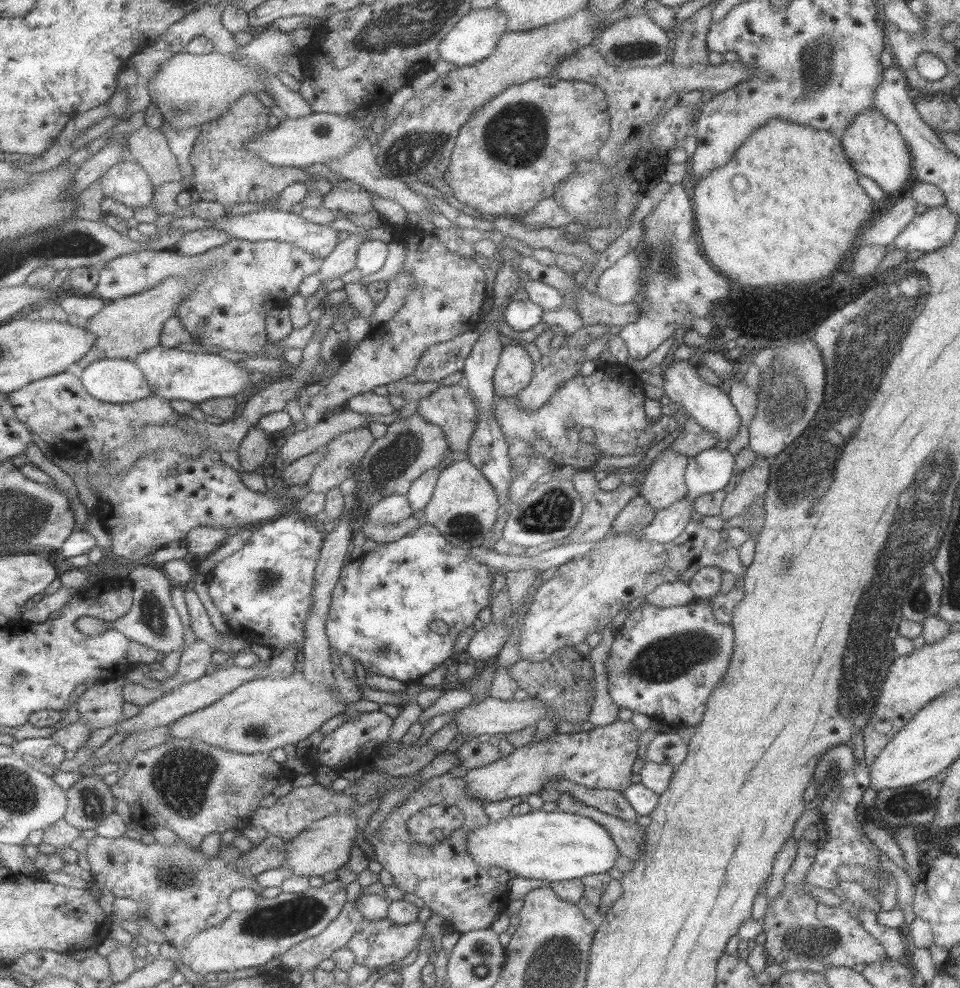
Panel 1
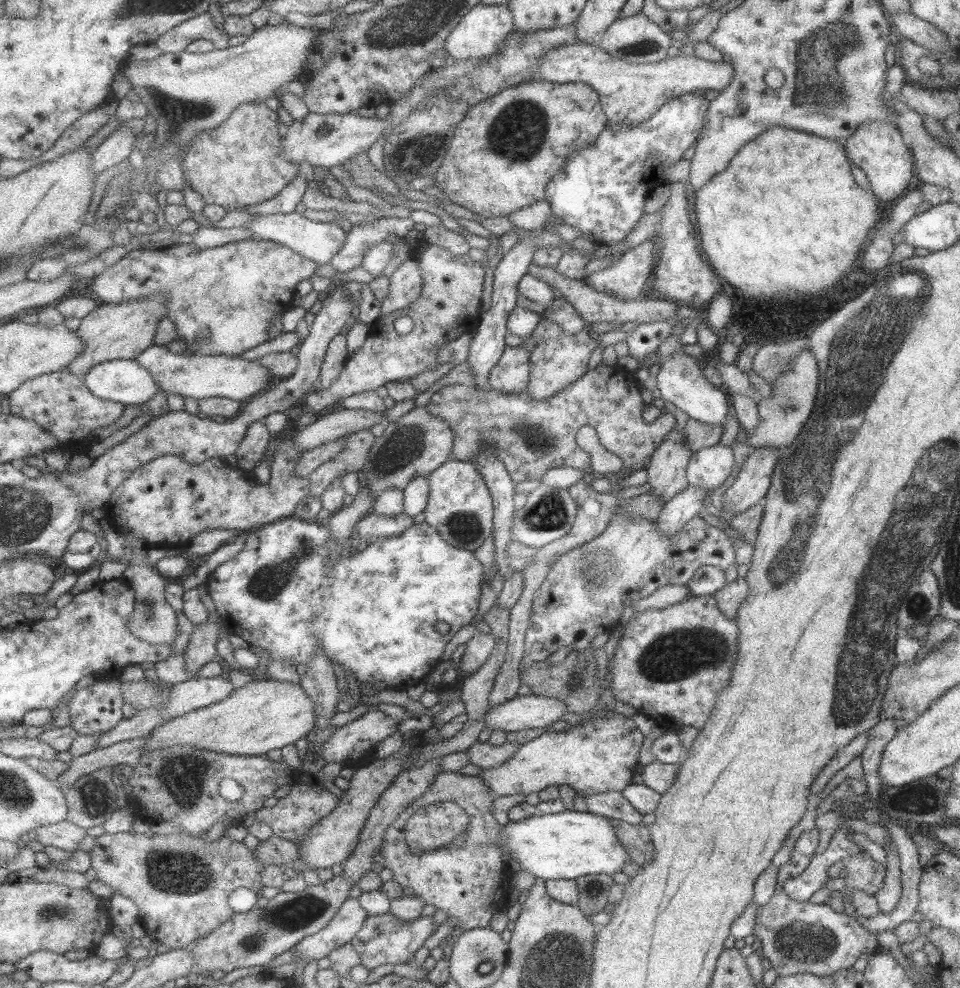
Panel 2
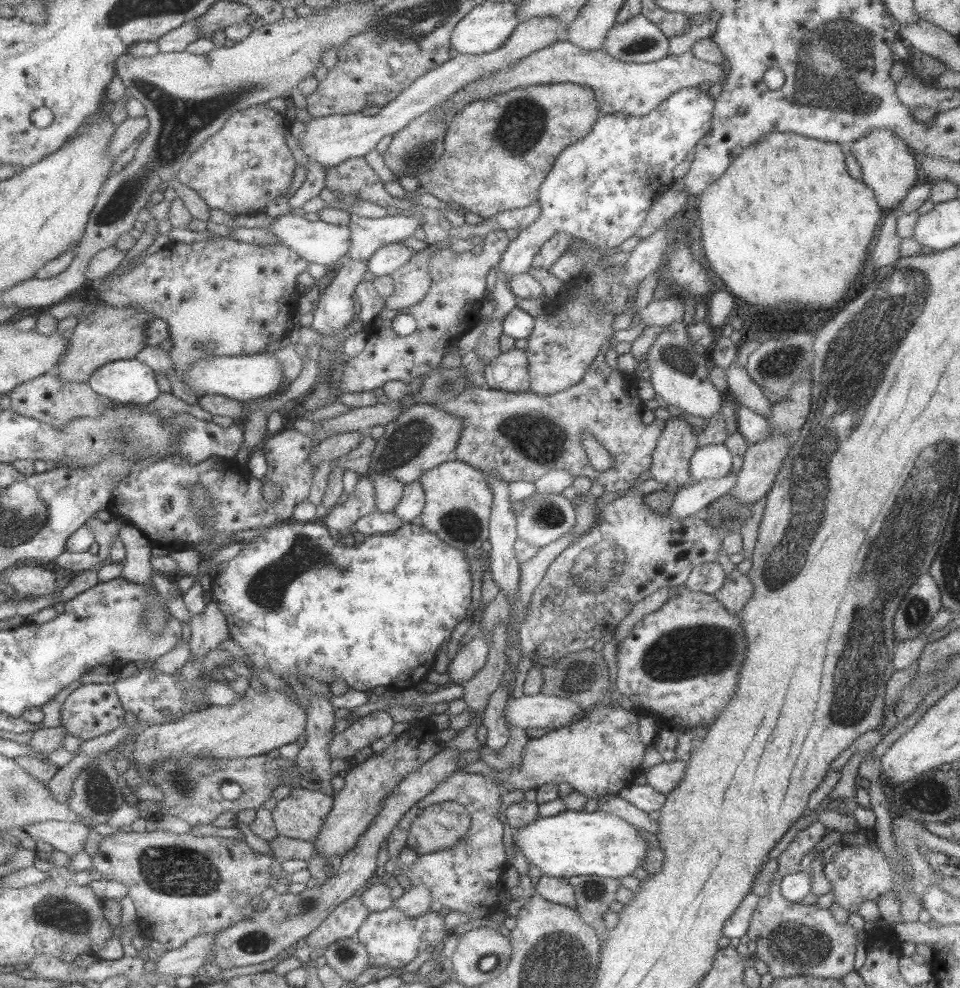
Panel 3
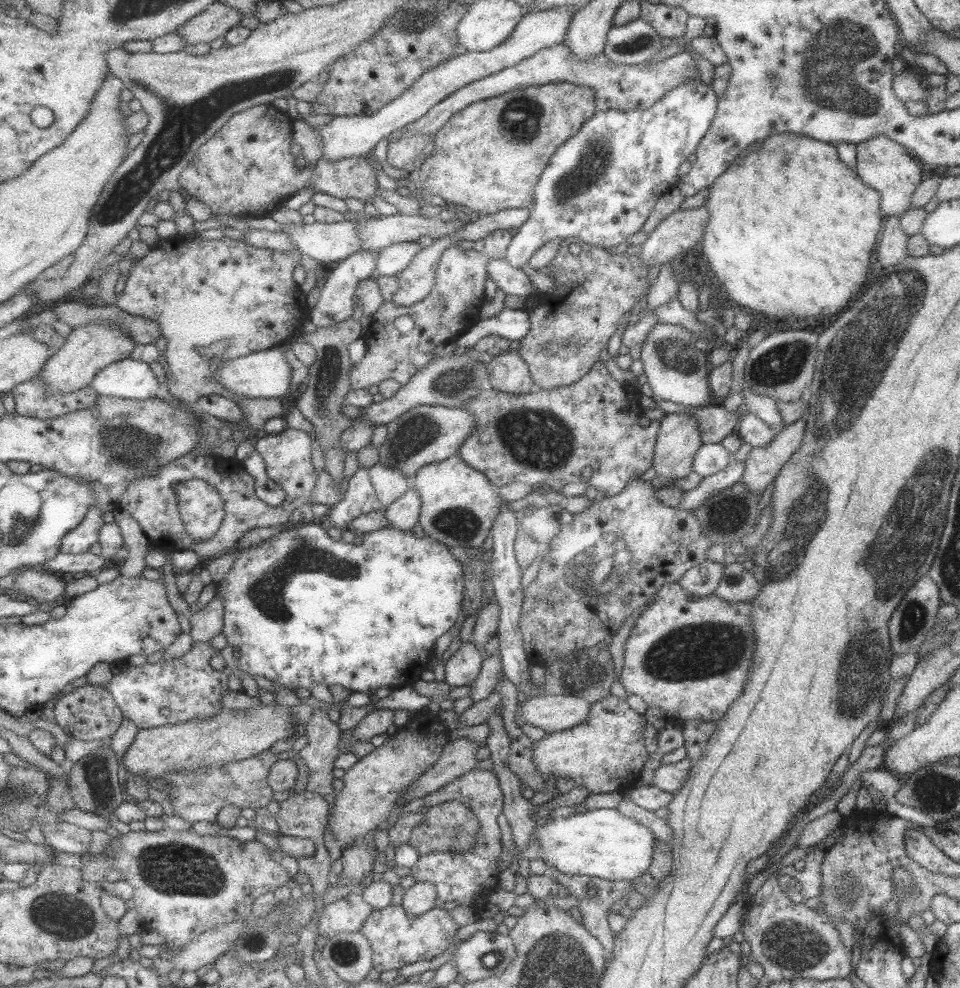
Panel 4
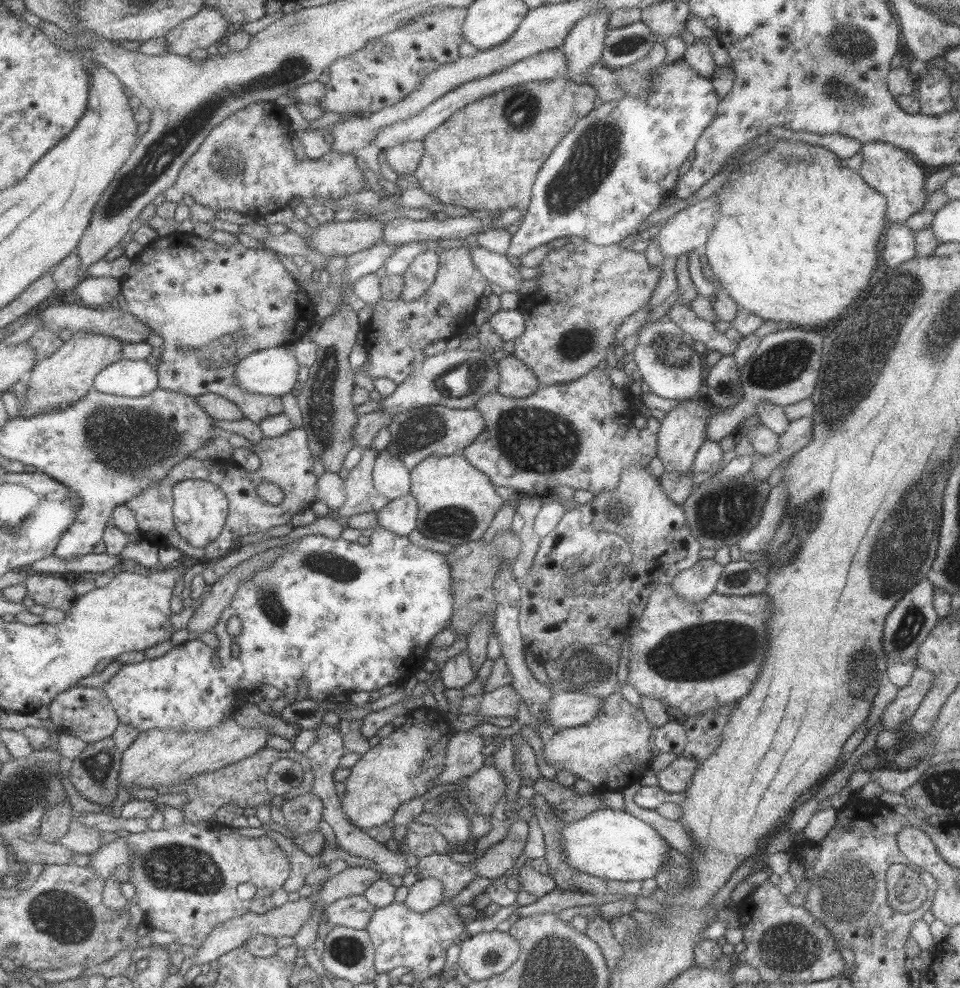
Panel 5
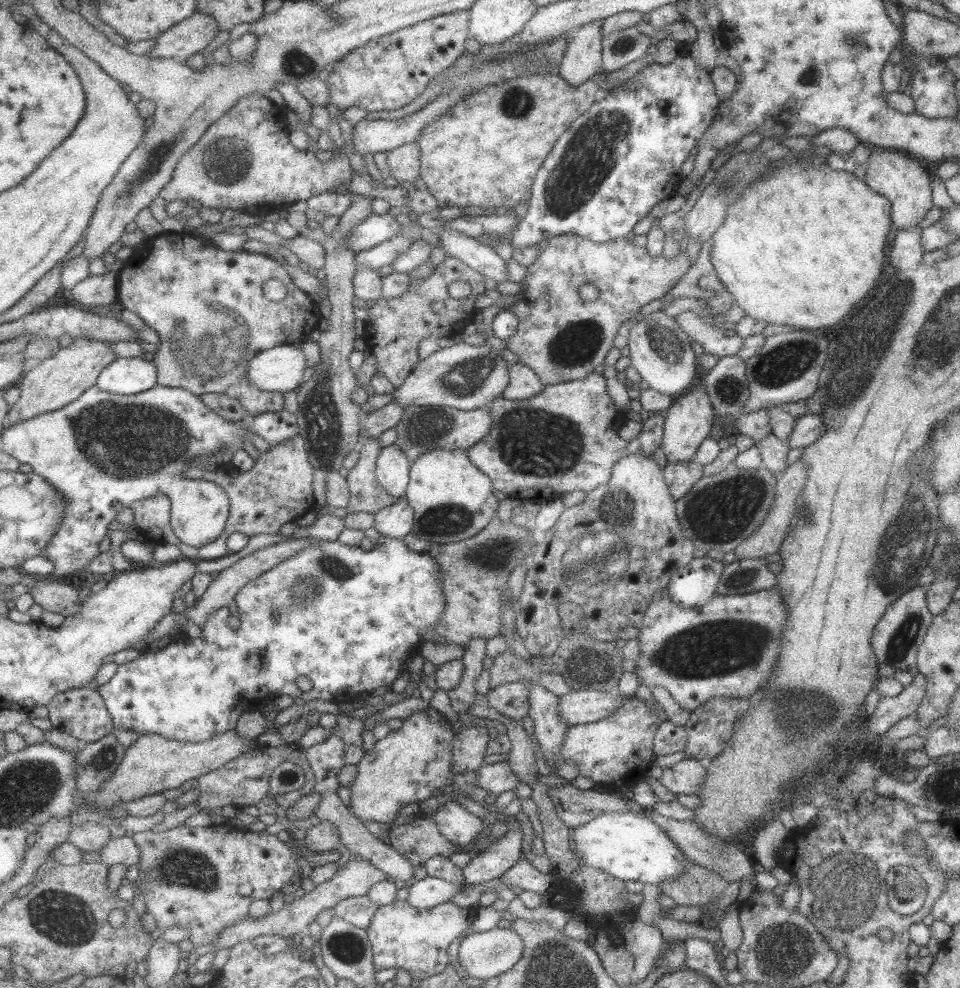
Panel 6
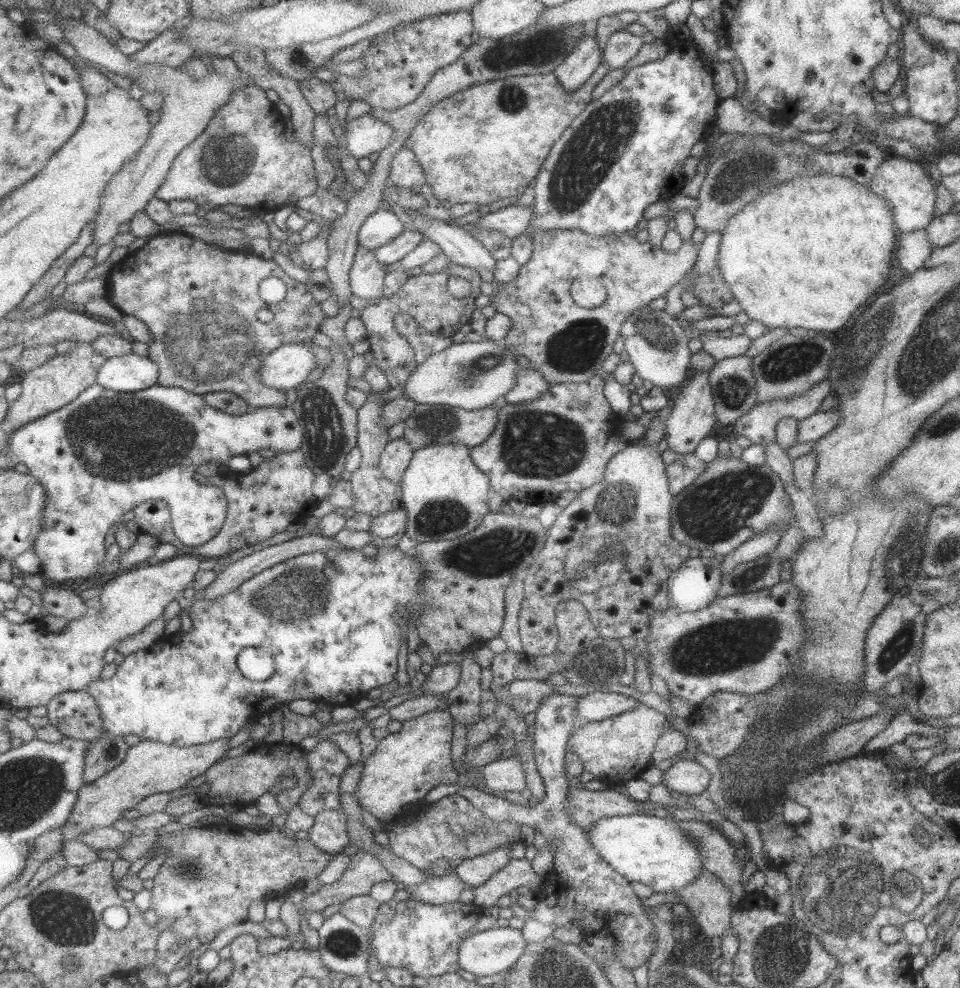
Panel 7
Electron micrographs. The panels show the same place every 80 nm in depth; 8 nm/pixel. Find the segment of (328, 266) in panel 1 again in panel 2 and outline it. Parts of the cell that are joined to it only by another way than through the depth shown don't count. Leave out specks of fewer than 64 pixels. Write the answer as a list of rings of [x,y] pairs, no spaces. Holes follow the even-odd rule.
[[[409,217],[379,218],[373,222],[352,225],[349,232],[346,232],[342,248],[328,264],[335,272],[347,272],[355,267],[359,268],[363,257],[374,244],[385,241],[390,234],[405,238],[406,233],[415,227]]]

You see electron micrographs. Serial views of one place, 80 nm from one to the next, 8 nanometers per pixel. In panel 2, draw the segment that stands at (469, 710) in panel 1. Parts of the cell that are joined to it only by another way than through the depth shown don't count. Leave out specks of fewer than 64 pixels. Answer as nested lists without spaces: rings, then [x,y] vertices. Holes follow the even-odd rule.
[[[531,692],[515,696],[497,707],[487,706],[484,726],[490,730],[503,729],[507,732],[517,732],[524,728],[547,728],[567,713],[565,704],[555,699]]]

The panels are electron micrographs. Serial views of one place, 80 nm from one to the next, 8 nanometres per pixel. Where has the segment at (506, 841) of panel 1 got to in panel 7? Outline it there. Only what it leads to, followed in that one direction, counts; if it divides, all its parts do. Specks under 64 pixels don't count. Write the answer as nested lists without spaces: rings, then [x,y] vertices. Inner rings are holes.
[[[662,812],[602,818],[585,832],[600,859],[630,883],[646,884],[653,893],[673,894],[689,886],[704,869],[696,842],[678,827],[674,819]]]

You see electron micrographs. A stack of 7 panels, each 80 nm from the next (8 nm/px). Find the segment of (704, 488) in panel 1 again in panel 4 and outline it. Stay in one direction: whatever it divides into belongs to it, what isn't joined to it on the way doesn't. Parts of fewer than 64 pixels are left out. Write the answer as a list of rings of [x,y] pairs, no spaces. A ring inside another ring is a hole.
[[[720,443],[701,444],[691,461],[691,472],[701,478],[711,476],[715,472],[721,472],[731,460],[732,456]]]

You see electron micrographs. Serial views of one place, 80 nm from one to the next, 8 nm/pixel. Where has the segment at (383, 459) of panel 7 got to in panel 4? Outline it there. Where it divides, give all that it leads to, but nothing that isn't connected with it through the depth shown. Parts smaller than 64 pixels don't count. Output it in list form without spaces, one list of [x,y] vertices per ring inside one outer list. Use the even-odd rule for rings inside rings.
[[[376,463],[368,470],[372,488],[381,504],[381,510],[405,494],[410,487],[410,479],[405,478],[399,470],[393,469],[392,466]]]

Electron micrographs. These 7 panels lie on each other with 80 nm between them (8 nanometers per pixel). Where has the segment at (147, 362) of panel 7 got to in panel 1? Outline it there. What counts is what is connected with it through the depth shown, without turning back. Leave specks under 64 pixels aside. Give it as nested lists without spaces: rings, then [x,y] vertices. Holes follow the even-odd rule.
[[[122,358],[95,361],[83,370],[85,388],[99,400],[127,404],[154,394],[150,380],[135,362]]]

